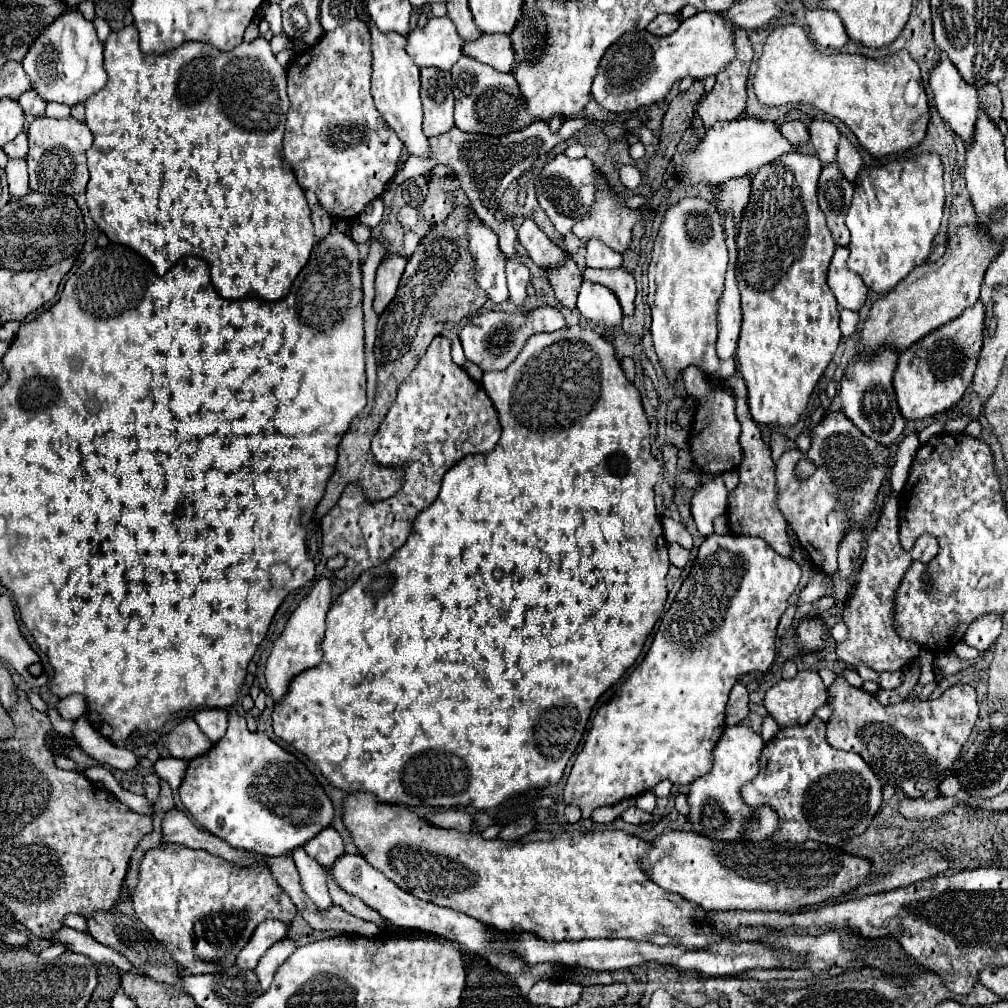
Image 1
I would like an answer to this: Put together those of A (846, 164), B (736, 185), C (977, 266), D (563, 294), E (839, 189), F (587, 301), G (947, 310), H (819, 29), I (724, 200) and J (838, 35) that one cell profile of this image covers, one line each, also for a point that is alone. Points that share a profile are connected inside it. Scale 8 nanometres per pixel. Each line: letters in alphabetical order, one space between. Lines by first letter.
A
B I
C G
D
E
F
H J

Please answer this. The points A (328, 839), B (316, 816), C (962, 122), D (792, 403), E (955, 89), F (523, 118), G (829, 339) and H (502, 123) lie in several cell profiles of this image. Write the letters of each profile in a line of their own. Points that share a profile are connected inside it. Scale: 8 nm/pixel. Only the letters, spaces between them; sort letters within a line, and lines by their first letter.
A
B
C E
D G
F H

